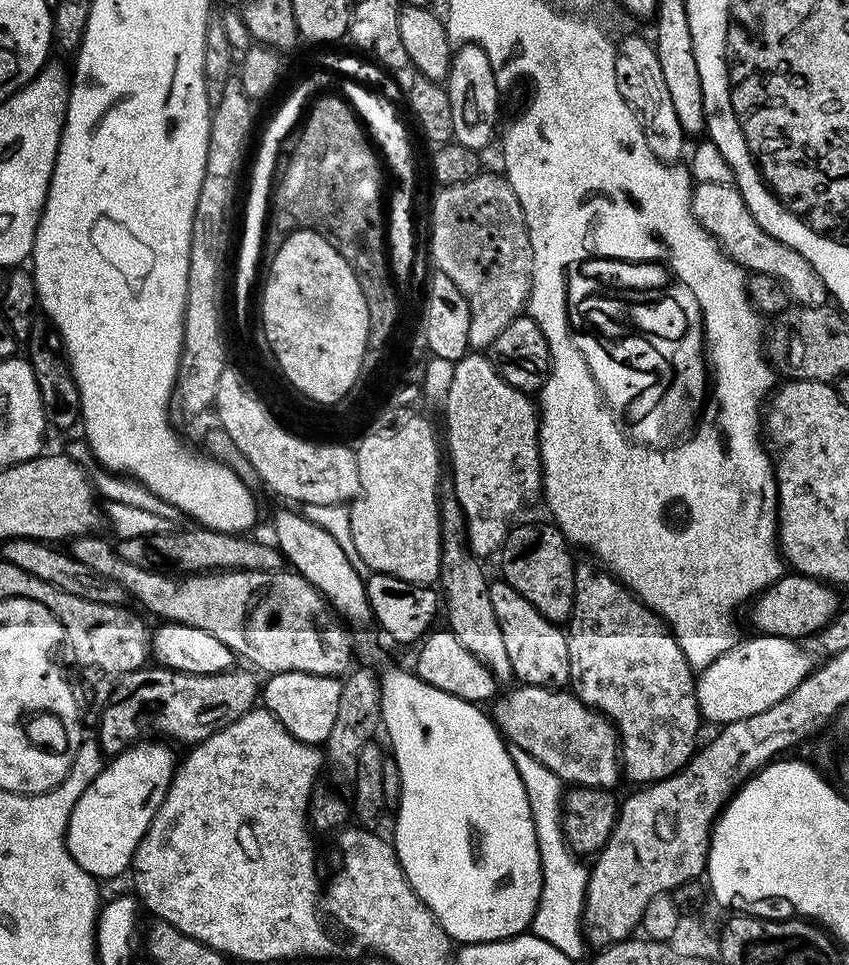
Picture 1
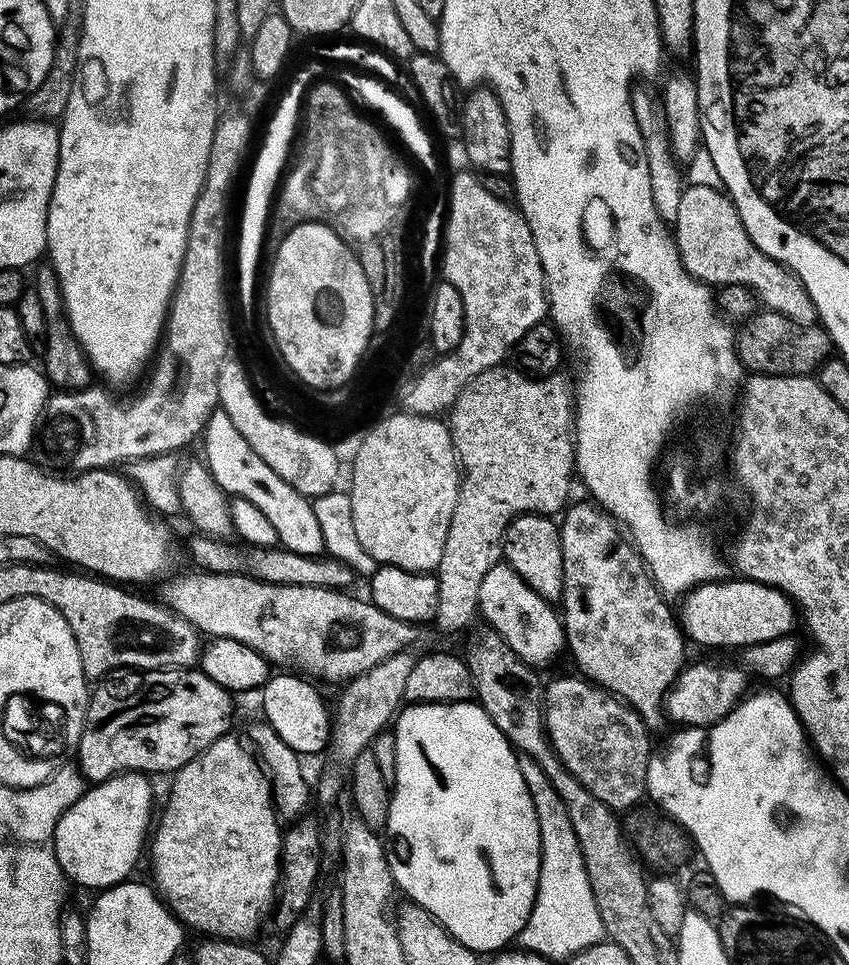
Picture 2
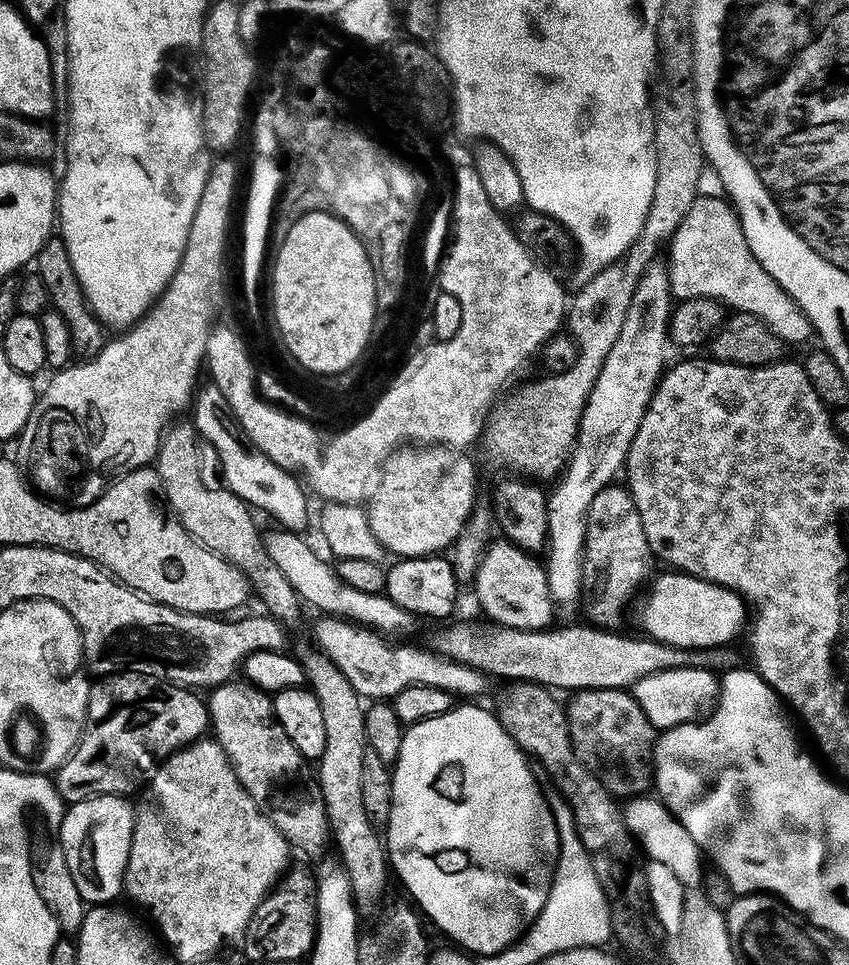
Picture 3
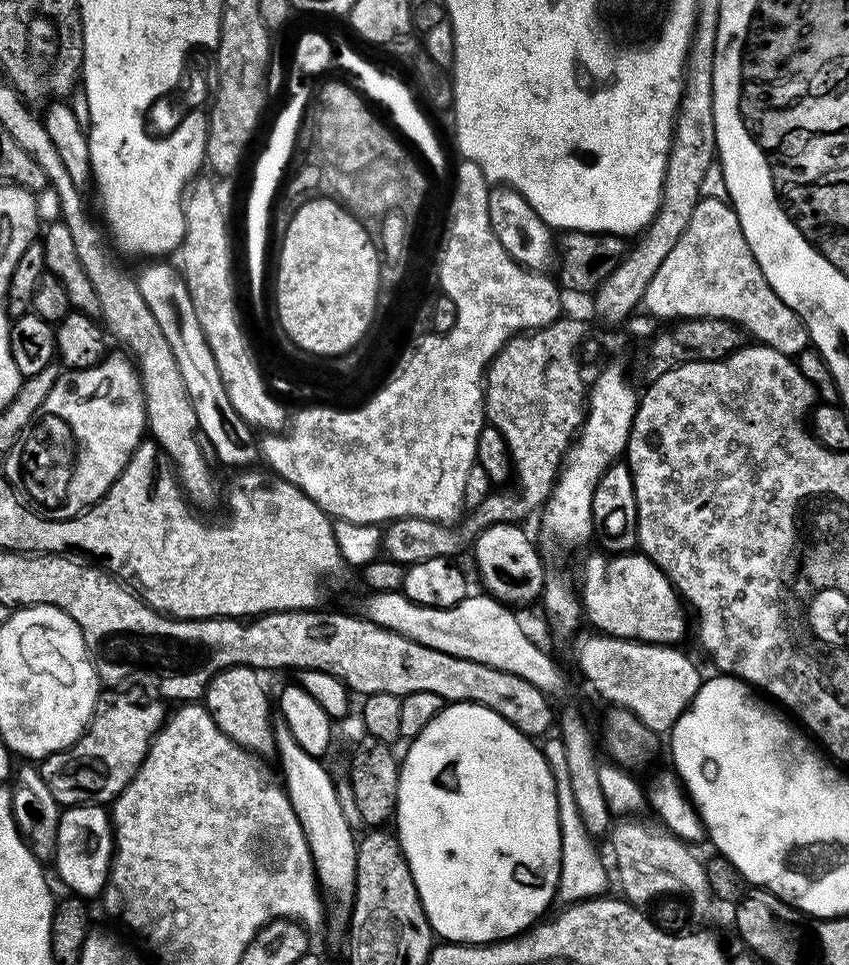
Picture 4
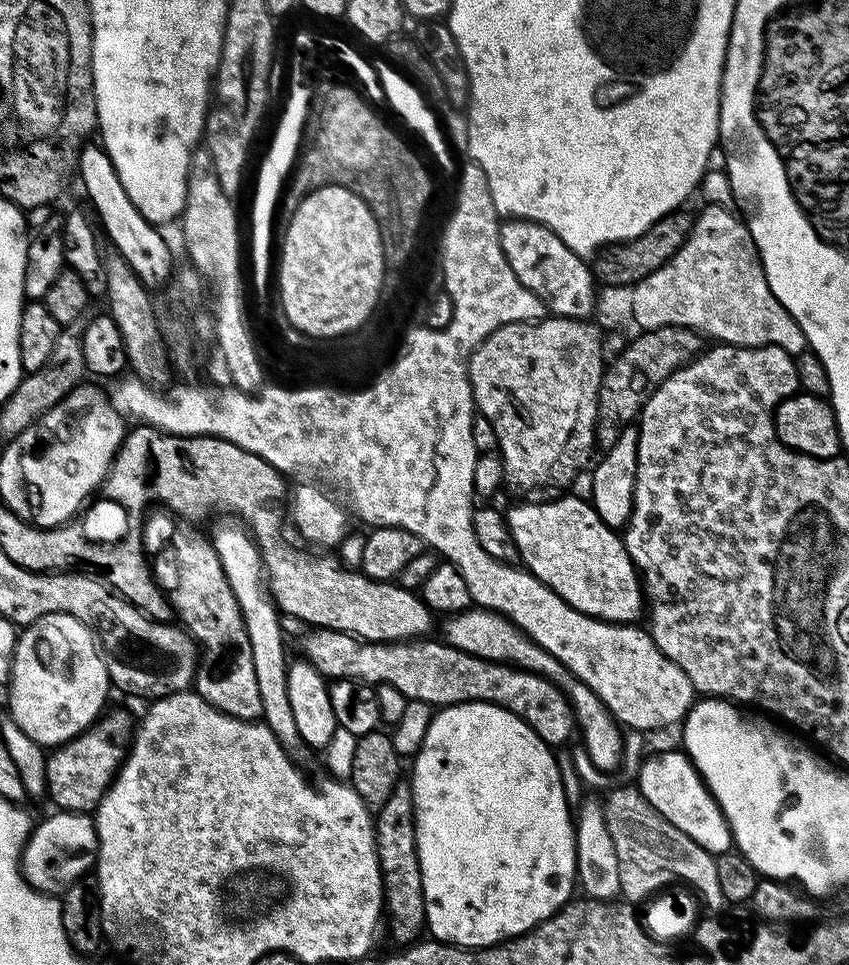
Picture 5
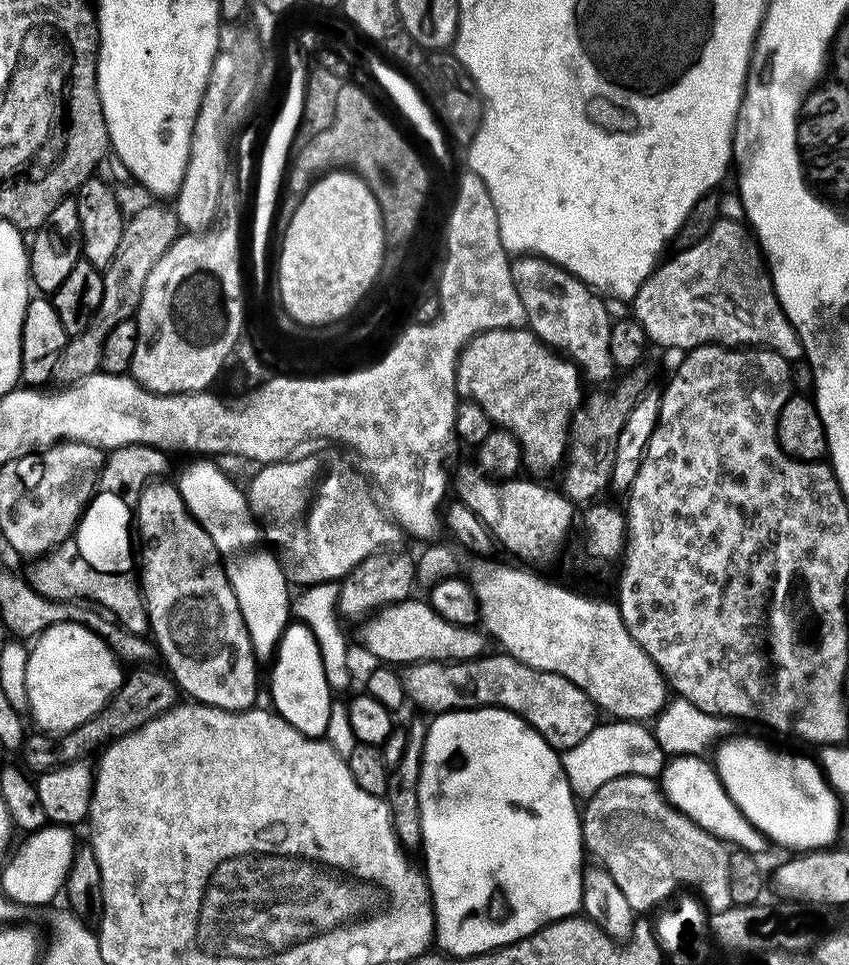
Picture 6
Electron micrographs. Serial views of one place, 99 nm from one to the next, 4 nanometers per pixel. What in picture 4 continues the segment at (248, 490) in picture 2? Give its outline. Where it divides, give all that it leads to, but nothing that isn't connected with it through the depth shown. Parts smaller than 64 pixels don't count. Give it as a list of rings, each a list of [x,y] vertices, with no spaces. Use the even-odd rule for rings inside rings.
[[[148,262],[135,277],[142,298],[146,298],[146,306],[150,306],[150,314],[154,314],[158,326],[162,326],[162,334],[166,334],[166,342],[170,342],[170,350],[174,350],[174,362],[178,362],[178,374],[182,374],[182,382],[186,386],[186,394],[190,394],[190,402],[194,406],[194,414],[198,418],[201,437],[207,447],[216,451],[216,456],[232,470],[244,470],[258,460],[258,444],[251,440],[245,429],[232,428],[238,424],[237,417],[230,406],[230,398],[226,394],[226,386],[222,386],[222,374],[218,374],[218,362],[214,362],[214,354],[206,342],[206,334],[198,322],[198,314],[194,310],[194,302],[190,298],[190,290],[186,286],[183,275],[175,267],[164,262]]]

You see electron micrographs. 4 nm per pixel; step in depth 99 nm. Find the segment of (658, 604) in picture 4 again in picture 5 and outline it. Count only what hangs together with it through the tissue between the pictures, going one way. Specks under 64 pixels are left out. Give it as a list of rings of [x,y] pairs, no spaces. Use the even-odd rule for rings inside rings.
[[[560,494],[539,502],[520,502],[524,504],[507,509],[508,529],[514,538],[517,557],[527,571],[554,590],[554,594],[558,594],[558,598],[562,598],[574,610],[593,616],[595,620],[607,620],[609,624],[635,625],[643,612],[645,615],[646,597],[642,577],[626,550],[621,533],[606,526],[587,499],[579,500],[576,496],[568,495],[572,494]]]

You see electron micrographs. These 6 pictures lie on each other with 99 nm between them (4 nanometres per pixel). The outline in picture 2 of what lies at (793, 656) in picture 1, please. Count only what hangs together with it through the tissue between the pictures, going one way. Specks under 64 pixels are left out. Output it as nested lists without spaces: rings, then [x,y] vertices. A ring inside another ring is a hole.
[[[689,663],[672,684],[666,697],[666,716],[669,721],[677,720],[677,725],[707,729],[718,723],[727,712],[736,707],[746,695],[749,677],[744,668],[727,668],[724,664]]]

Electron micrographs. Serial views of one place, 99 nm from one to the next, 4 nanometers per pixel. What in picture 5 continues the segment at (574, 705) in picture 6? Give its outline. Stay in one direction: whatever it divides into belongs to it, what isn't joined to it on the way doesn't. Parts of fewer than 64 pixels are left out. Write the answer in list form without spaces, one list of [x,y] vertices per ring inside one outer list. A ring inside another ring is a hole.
[[[312,628],[304,636],[303,659],[313,664],[321,676],[332,680],[360,680],[364,684],[373,686],[389,684],[394,690],[402,690],[407,700],[426,702],[433,706],[451,706],[454,704],[496,704],[510,714],[522,718],[542,738],[542,742],[549,746],[564,744],[571,738],[577,727],[572,713],[571,702],[564,696],[564,692],[557,684],[552,684],[544,676],[527,672],[525,668],[513,668],[498,660],[483,660],[474,654],[455,648],[453,644],[432,640],[433,638],[417,638],[399,642],[377,642],[375,640],[360,640],[338,630],[329,628]]]

